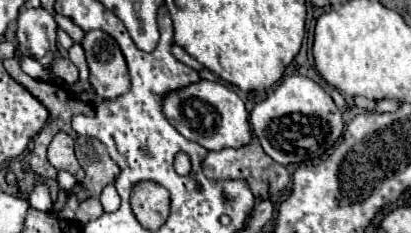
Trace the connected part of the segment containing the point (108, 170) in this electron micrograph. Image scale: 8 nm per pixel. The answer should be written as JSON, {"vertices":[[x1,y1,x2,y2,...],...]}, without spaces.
{"vertices":[[75,137,75,149,77,149,77,159,79,165,85,171,85,179,79,183,79,187,87,189,91,197,99,197,101,189,117,179,117,163,107,155,105,145,97,139,89,137]]}

